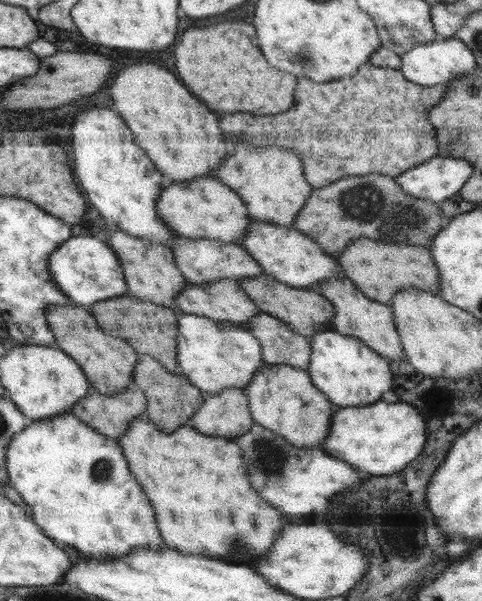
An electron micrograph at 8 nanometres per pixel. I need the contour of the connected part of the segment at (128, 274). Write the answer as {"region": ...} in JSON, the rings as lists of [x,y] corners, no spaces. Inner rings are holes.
{"region":[[[106,224],[106,228],[108,228],[108,232],[106,232],[108,238],[104,238],[104,240],[113,248],[119,258],[126,279],[128,295],[140,299],[140,301],[148,301],[170,308],[178,315],[182,314],[177,304],[174,303],[174,297],[182,293],[188,282],[175,264],[172,248],[166,244],[152,244],[138,239],[138,237],[132,237],[111,224]]]}

